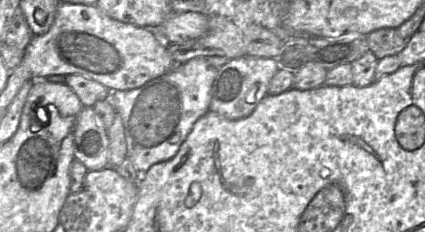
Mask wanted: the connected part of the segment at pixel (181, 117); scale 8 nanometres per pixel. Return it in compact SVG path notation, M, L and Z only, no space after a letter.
M206 57L176 64L169 72L131 90L110 90L106 98L122 118L127 158L145 173L152 165L173 158L195 122L209 111L217 69Z

